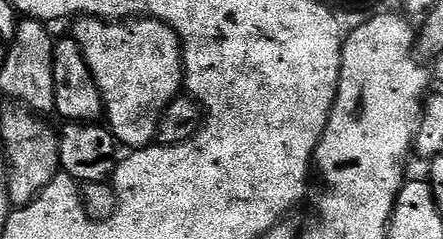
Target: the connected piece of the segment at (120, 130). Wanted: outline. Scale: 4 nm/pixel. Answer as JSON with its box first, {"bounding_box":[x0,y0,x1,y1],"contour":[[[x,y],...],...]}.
{"bounding_box":[72,16,184,148],"contour":[[[80,16],[75,19],[76,22],[72,26],[72,34],[76,37],[75,45],[78,47],[81,56],[86,60],[86,64],[90,68],[90,72],[94,76],[94,80],[100,89],[100,95],[104,101],[104,113],[106,122],[112,125],[110,134],[116,139],[117,143],[124,148],[148,148],[153,145],[156,137],[156,129],[160,123],[160,117],[164,114],[164,109],[170,105],[174,99],[181,93],[184,86],[184,66],[183,52],[178,35],[166,23],[160,22],[158,19],[148,17],[133,17],[131,20],[105,20],[104,18],[94,18],[91,16]]]}

